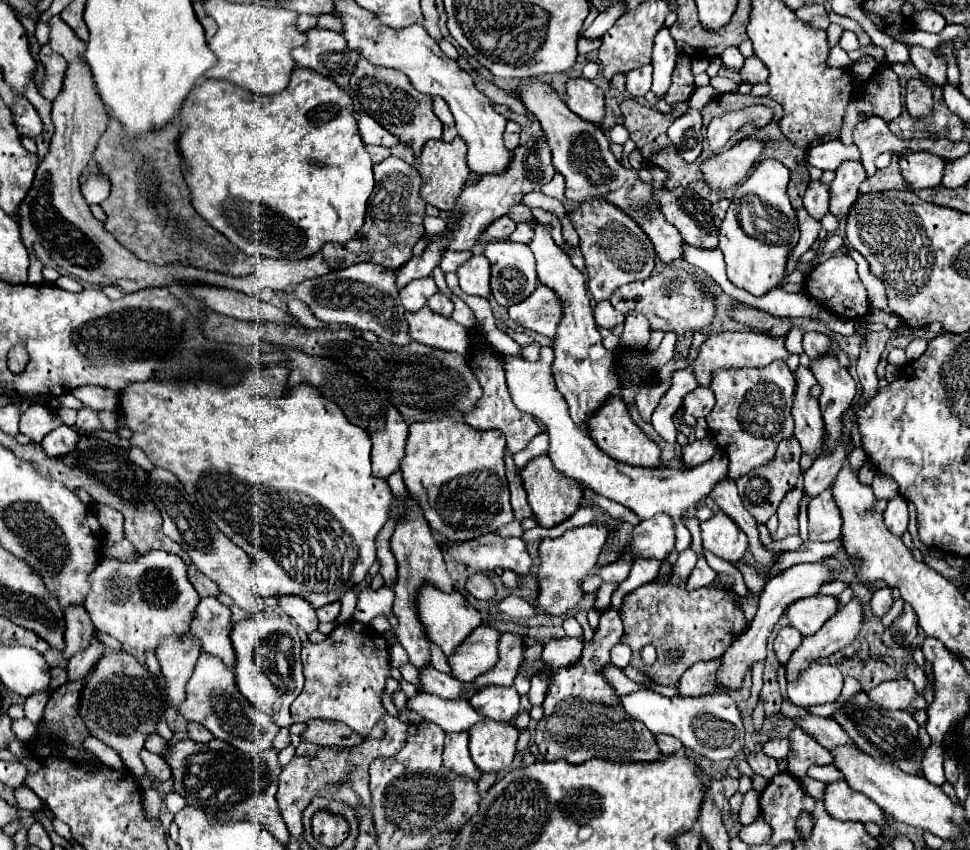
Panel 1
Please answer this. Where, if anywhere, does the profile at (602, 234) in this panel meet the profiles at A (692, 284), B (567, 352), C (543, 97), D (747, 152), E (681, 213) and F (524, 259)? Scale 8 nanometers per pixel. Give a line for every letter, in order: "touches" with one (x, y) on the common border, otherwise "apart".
A: touches (627, 283)
B: touches (586, 285)
C: touches (629, 216)
D: apart
E: apart
F: apart

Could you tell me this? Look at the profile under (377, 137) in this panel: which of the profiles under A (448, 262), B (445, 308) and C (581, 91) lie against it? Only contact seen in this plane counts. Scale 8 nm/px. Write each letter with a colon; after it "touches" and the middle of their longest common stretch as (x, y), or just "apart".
A: apart
B: apart
C: apart

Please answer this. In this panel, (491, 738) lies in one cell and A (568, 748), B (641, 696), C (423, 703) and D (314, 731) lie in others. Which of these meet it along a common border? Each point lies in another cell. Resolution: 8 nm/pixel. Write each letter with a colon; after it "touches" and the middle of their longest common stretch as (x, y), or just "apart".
A: apart
B: apart
C: touches (476, 722)
D: apart

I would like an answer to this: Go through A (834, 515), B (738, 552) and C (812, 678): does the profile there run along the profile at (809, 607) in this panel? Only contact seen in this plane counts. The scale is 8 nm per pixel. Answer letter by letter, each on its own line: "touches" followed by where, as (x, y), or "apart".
A: apart
B: apart
C: apart

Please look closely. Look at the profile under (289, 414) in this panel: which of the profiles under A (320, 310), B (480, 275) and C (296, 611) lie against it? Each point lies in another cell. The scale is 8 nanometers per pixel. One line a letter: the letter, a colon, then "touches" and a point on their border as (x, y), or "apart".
A: apart
B: apart
C: touches (300, 597)

